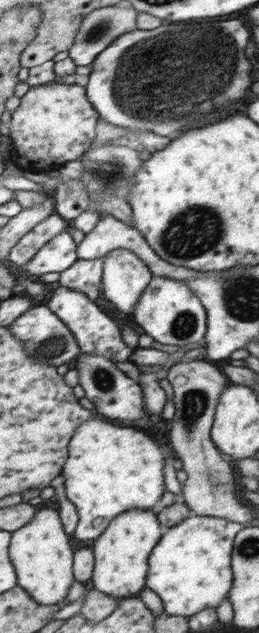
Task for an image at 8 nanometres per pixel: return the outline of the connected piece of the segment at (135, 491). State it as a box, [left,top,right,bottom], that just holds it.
[62,419,167,541]

